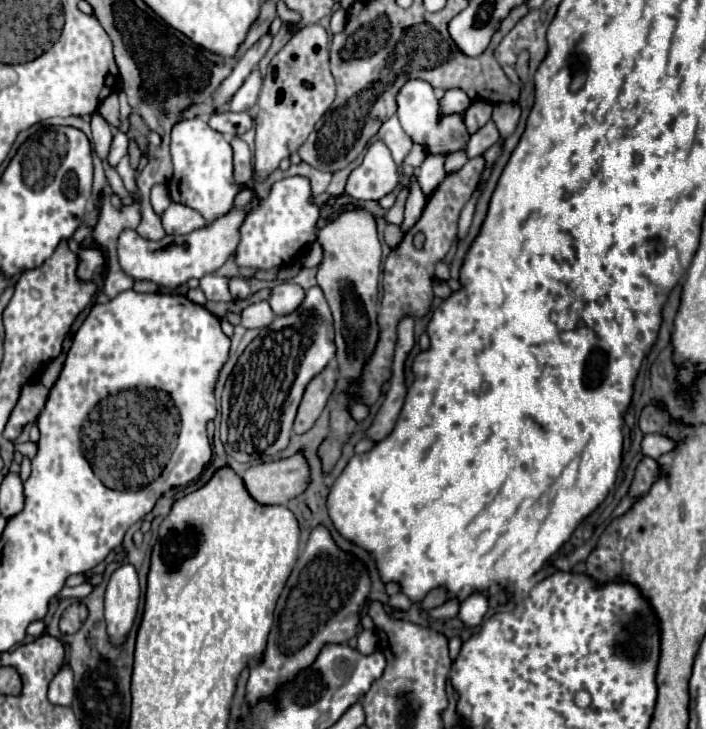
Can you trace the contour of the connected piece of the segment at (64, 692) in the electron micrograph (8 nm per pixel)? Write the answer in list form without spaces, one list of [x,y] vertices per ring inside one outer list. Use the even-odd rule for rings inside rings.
[[[65,664],[61,668],[61,672],[51,680],[49,684],[49,702],[57,704],[57,706],[65,706],[71,708],[75,696],[75,684],[73,672],[71,668]]]

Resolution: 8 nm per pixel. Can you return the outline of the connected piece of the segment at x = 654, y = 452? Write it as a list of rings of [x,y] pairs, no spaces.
[[[662,434],[645,435],[641,443],[641,452],[657,460],[662,454],[669,452],[676,446],[676,441]]]

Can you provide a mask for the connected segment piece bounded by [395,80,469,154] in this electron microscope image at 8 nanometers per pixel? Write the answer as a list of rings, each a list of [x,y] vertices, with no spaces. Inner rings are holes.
[[[409,80],[407,84],[401,86],[401,90],[397,92],[397,116],[399,122],[403,126],[403,130],[413,138],[413,142],[425,144],[429,148],[429,152],[437,154],[437,152],[457,152],[463,150],[469,136],[465,130],[465,124],[461,120],[459,114],[451,114],[445,120],[439,118],[439,106],[437,106],[437,98],[433,94],[433,86],[429,82],[423,80]]]

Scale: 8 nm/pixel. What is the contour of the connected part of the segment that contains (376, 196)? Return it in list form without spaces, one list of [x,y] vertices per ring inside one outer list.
[[[383,140],[367,146],[361,166],[357,166],[347,180],[345,192],[357,200],[381,200],[397,188],[397,164]]]

